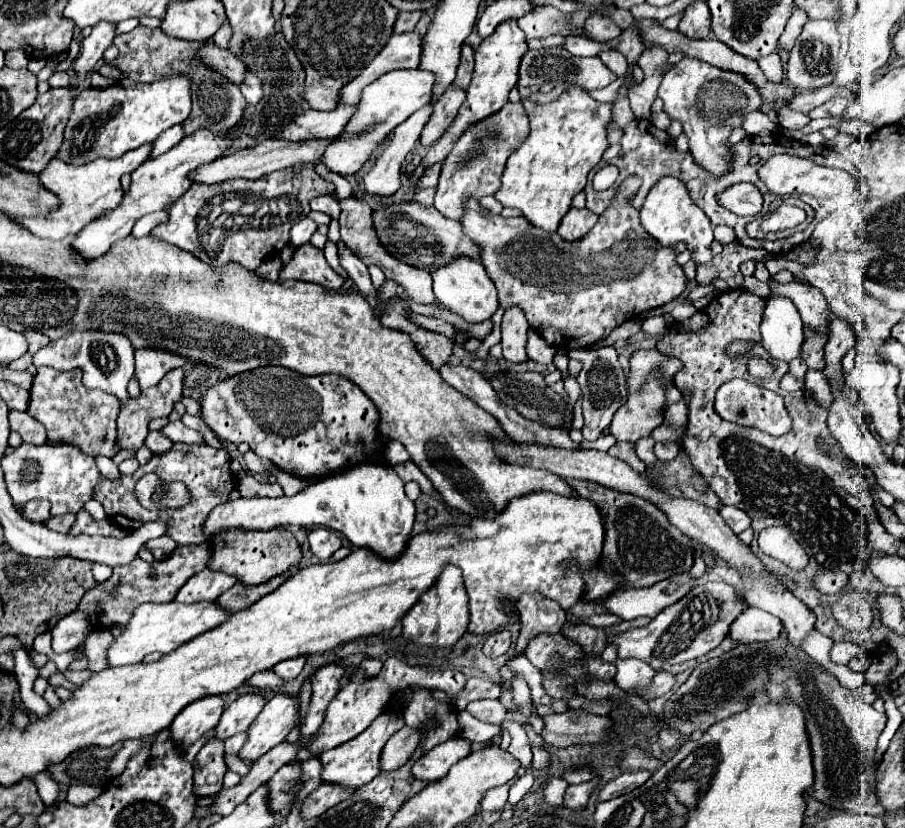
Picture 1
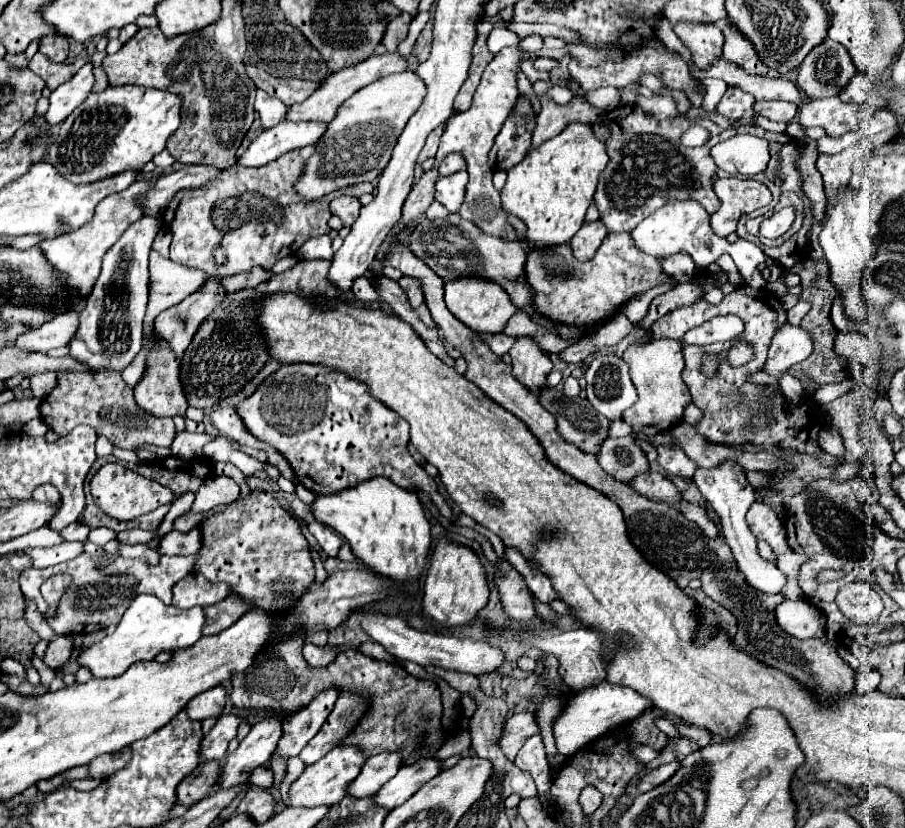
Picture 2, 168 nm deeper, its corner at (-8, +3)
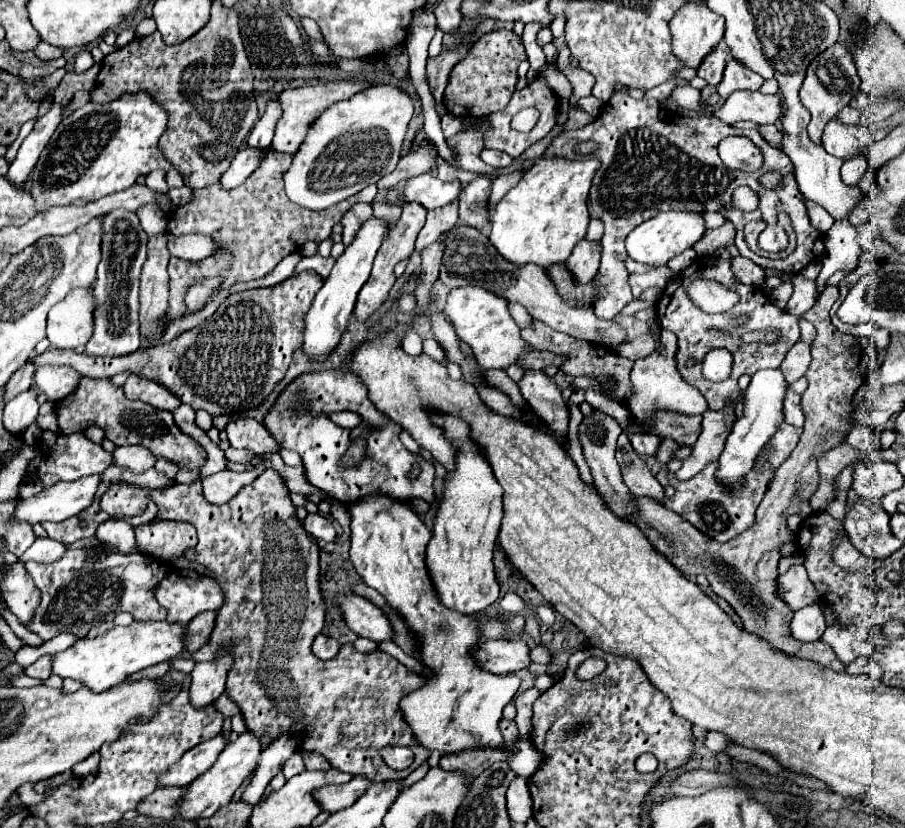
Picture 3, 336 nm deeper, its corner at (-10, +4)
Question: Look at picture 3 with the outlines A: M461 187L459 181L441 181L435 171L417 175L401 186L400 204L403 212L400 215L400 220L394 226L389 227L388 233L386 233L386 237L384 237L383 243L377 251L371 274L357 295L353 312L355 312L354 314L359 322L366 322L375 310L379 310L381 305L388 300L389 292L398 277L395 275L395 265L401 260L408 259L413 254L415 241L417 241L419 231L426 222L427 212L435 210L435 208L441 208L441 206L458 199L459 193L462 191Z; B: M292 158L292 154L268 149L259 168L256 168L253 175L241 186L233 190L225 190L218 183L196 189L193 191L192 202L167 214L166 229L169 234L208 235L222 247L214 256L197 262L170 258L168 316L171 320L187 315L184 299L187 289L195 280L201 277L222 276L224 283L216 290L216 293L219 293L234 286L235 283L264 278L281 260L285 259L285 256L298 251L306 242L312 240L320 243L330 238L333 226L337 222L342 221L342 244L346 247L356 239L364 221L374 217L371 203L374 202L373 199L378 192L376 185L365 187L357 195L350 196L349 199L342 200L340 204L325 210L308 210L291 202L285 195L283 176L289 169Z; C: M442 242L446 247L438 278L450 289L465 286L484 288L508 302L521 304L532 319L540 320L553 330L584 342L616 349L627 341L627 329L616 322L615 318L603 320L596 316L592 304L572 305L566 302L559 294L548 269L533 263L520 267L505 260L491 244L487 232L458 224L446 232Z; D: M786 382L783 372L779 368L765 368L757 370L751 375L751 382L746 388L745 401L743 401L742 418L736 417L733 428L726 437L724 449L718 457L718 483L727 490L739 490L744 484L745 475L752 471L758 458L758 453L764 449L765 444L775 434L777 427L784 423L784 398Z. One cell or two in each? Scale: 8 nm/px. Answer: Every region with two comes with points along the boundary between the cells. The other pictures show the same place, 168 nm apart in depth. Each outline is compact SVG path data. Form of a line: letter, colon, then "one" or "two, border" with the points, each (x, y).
A: two, border (401, 204), (414, 201), (427, 211)
B: two, border (370, 204), (366, 202), (355, 203), (341, 217), (342, 220)
C: one
D: one

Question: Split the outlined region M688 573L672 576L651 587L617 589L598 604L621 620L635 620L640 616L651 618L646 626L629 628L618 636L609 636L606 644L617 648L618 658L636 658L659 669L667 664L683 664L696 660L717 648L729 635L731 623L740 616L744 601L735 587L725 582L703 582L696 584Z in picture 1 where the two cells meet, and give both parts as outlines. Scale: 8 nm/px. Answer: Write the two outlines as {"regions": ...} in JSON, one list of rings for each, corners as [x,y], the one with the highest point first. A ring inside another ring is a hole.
{"regions":[[[[689,575],[672,576],[651,587],[617,589],[605,600],[598,601],[598,604],[623,621],[635,620],[640,616],[652,619],[664,608],[679,602],[696,586],[696,580]]],[[[703,582],[696,584],[683,599],[664,608],[646,626],[629,628],[618,636],[609,636],[606,644],[617,648],[618,658],[636,658],[659,669],[667,664],[683,664],[696,660],[717,648],[729,635],[731,623],[740,616],[744,601],[735,587],[725,582]]]]}

